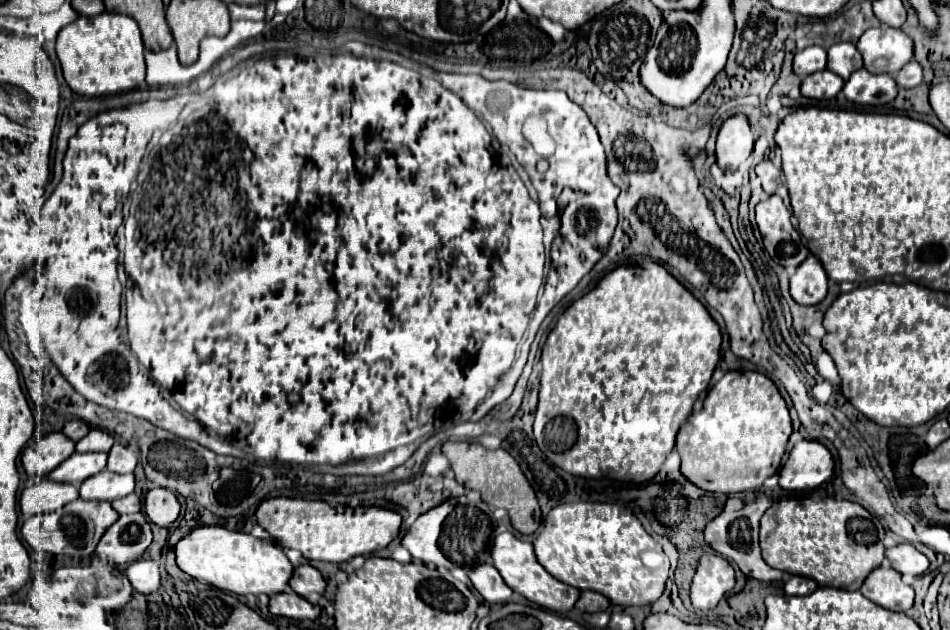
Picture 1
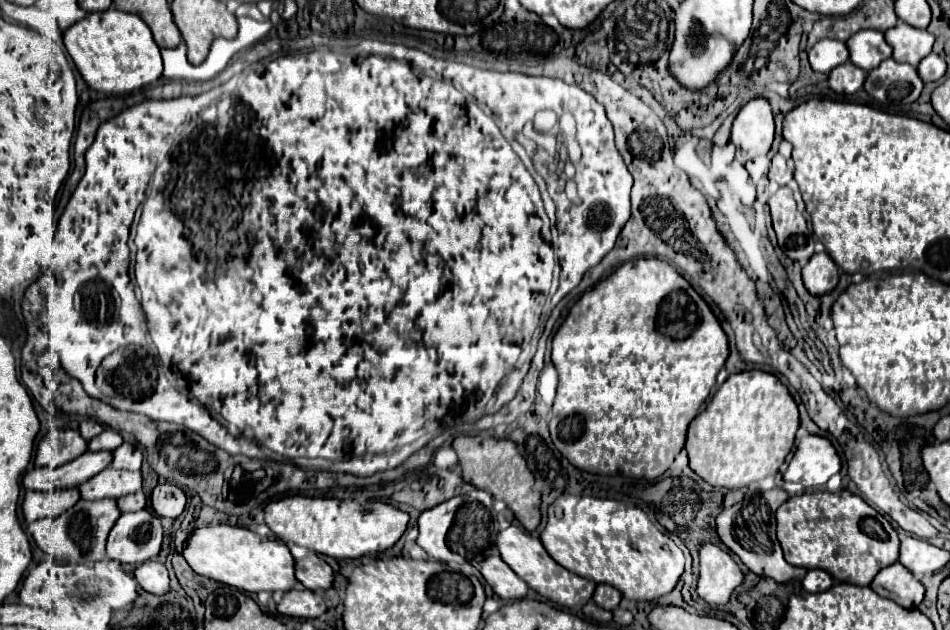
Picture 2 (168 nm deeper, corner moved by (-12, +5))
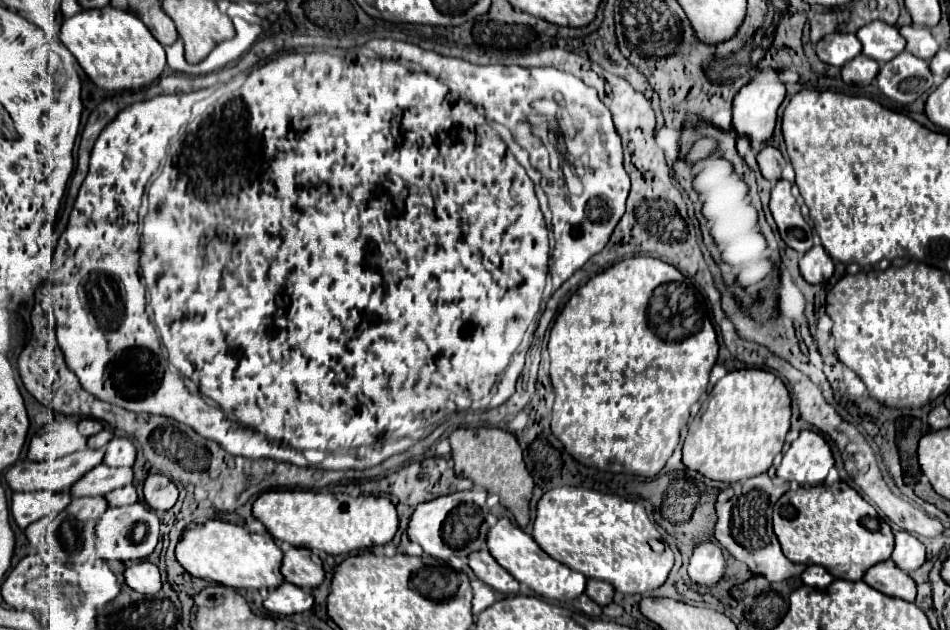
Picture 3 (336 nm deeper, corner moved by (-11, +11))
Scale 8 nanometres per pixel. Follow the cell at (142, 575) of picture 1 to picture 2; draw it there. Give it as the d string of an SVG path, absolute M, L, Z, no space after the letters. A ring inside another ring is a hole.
M145 561L145 563L137 565L135 579L145 591L149 591L153 595L163 595L169 591L167 567L159 561Z

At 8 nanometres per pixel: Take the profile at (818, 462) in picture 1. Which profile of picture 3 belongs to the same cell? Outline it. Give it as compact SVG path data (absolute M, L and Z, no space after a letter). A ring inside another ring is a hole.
M802 431L798 439L792 441L790 449L784 453L776 475L782 481L820 485L832 465L834 457L826 439L816 431Z

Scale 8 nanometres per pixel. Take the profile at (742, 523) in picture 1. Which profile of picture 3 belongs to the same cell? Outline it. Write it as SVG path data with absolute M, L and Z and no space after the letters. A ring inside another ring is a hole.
M766 473L764 475L758 475L758 477L750 477L750 479L744 479L736 485L736 495L718 505L716 513L718 513L718 523L714 527L714 539L724 547L728 549L728 553L746 563L748 569L754 573L754 575L762 575L766 577L770 583L774 581L786 581L786 579L792 579L792 577L798 577L802 575L802 571L806 569L804 565L796 565L796 563L790 563L782 551L780 551L780 543L772 531L772 523L770 523L770 515L772 515L772 507L774 503L778 501L778 497L782 497L786 491L788 491L788 483L782 483L782 485L776 485Z

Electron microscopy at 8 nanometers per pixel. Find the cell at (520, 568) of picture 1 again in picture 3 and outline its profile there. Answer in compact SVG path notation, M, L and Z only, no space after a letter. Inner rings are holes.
M500 517L498 523L494 527L490 527L488 531L488 549L490 555L522 585L530 587L532 591L536 591L538 595L546 597L546 599L556 599L556 601L572 601L578 595L584 593L586 587L586 577L578 571L568 569L566 565L558 563L556 559L552 559L550 555L546 555L536 541L532 539L532 535L524 533L520 527L512 525L508 517Z

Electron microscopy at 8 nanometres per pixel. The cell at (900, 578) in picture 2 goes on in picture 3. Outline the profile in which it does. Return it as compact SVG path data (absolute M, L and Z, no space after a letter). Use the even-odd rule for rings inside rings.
M890 559L870 567L866 571L866 575L862 577L862 581L890 597L900 597L904 601L914 601L914 597L916 597L914 579L906 571L898 569L894 565L894 561L890 561Z

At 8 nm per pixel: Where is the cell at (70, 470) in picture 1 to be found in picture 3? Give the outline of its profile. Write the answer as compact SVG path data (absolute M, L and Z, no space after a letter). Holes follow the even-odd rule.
M84 449L84 451L76 451L74 455L66 455L62 459L56 459L52 463L48 463L48 461L42 461L42 463L18 461L6 469L4 479L12 491L42 491L42 489L46 489L52 493L60 493L60 491L68 491L82 475L86 475L92 467L102 463L102 455L104 455L102 449L98 449L98 451Z

